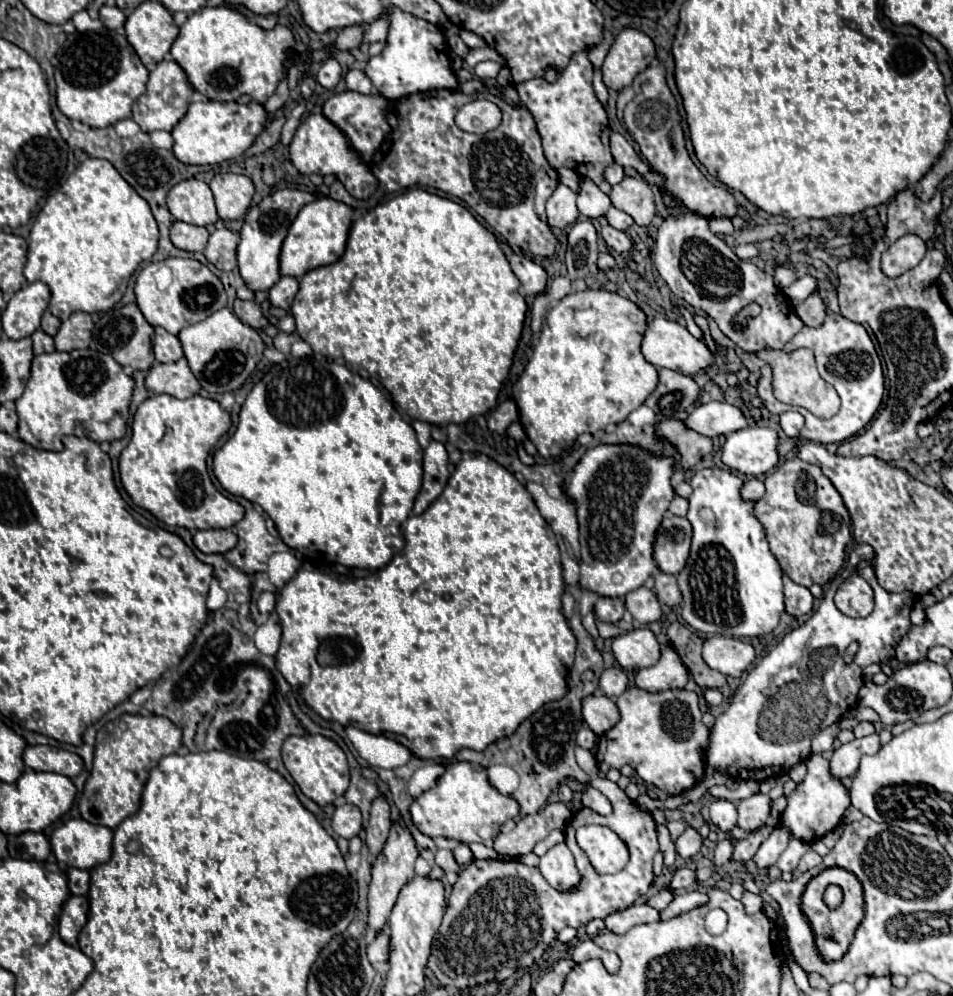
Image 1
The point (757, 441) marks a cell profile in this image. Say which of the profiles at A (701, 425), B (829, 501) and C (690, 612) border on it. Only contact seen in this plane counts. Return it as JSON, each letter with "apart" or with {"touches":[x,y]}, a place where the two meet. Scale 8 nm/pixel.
{"A":{"touches":[739,429]},"B":{"touches":[772,468]},"C":{"touches":[734,472]}}

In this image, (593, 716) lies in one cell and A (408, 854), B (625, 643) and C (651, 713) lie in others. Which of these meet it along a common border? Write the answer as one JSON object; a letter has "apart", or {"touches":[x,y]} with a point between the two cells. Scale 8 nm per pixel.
{"A":"apart","B":"apart","C":{"touches":[616,722]}}

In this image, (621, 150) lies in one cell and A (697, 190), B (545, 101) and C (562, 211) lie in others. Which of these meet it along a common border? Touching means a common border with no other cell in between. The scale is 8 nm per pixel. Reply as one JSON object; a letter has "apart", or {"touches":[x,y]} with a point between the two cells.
{"A":{"touches":[652,170]},"B":{"touches":[609,146]},"C":"apart"}

